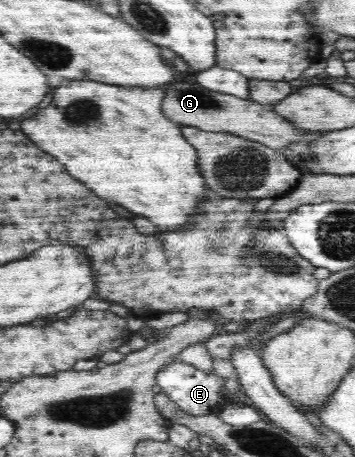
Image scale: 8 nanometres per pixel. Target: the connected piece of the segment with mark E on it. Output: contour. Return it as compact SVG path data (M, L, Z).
M173 363L161 368L156 375L156 384L161 388L170 400L195 417L217 413L226 402L227 395L223 392L223 386L227 379L220 377L216 372L205 372L187 363Z

